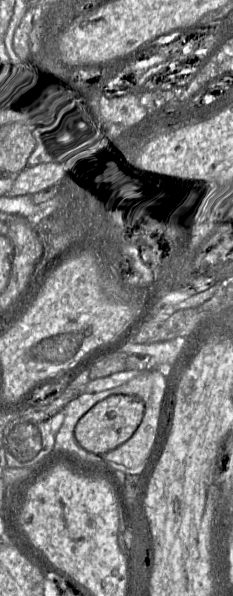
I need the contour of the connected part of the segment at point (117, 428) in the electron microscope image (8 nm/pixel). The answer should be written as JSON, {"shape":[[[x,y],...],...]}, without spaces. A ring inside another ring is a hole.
{"shape":[[[114,394],[97,402],[77,422],[74,436],[85,450],[107,453],[126,442],[139,427],[145,412],[143,401],[137,396]]]}

